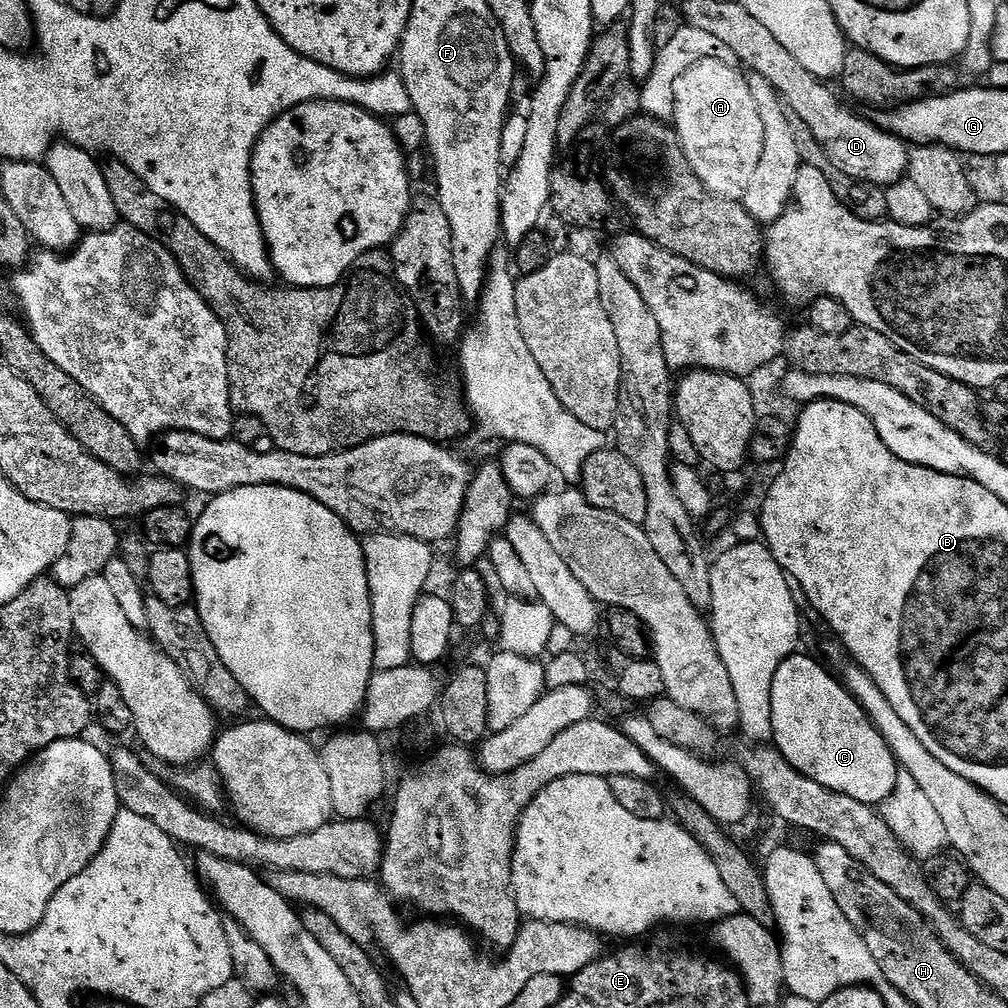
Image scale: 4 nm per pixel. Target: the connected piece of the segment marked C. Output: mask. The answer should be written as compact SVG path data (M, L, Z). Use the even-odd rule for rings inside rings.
M793 654L778 666L772 687L772 738L771 743L780 751L782 758L794 766L803 776L809 776L826 790L846 794L854 802L873 806L883 805L894 794L898 774L902 771L896 755L890 750L886 738L872 725L872 720L863 706L848 693L847 688L835 675L832 676L816 660Z

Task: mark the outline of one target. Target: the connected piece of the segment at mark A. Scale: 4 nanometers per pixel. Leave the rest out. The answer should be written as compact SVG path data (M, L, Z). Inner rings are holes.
M704 59L677 79L673 96L676 137L692 173L713 196L743 201L764 145L762 114L758 114L745 73L724 61Z

